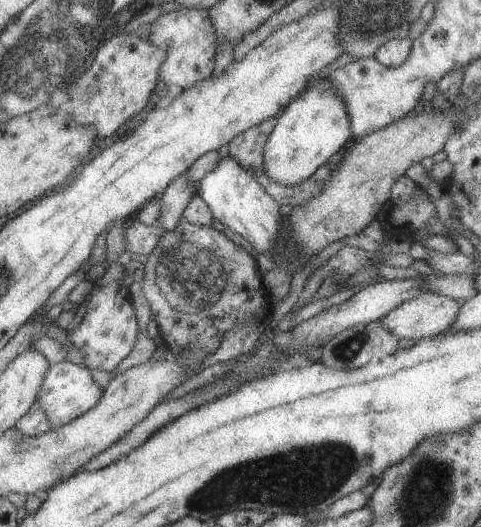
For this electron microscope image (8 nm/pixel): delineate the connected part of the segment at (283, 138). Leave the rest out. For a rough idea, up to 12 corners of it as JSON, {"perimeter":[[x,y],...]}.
{"perimeter":[[312,82],[262,148],[268,180],[296,186],[348,147],[336,88]]}

